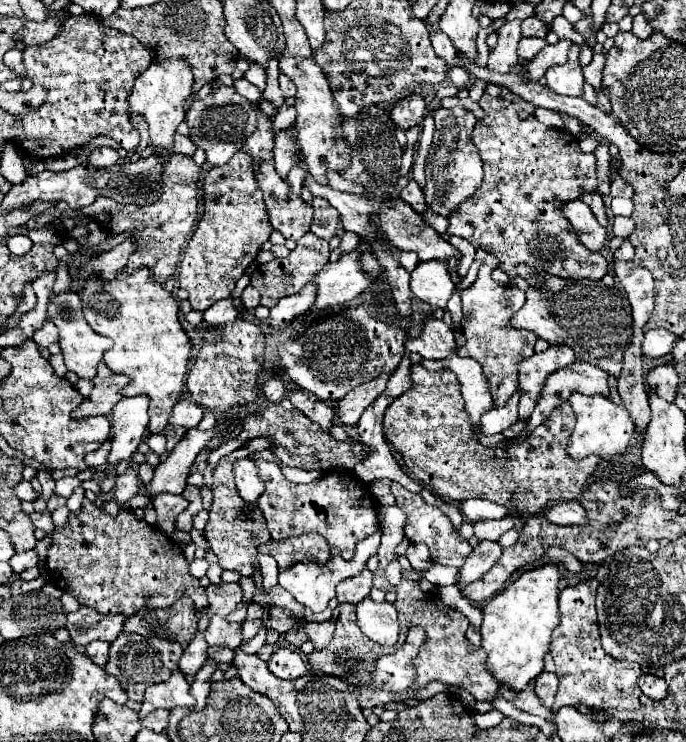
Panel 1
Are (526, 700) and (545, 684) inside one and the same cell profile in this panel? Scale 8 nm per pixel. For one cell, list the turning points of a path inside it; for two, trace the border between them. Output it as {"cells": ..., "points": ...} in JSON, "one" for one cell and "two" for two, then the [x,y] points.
{"cells":"two","points":[[532,683],[534,684],[534,691],[536,692],[536,695],[538,695],[538,697],[540,698],[542,705],[545,705],[548,709],[551,709]]}

